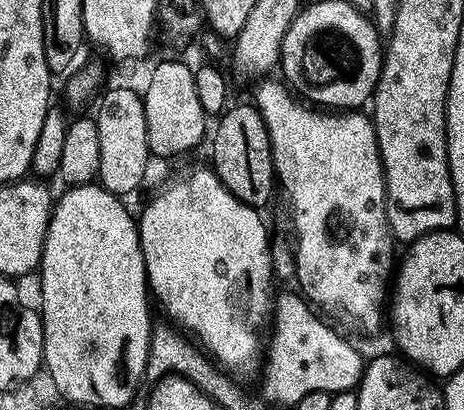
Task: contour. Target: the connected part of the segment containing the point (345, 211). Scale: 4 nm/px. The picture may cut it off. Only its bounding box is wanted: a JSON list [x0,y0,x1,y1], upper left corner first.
[253,81,397,334]

